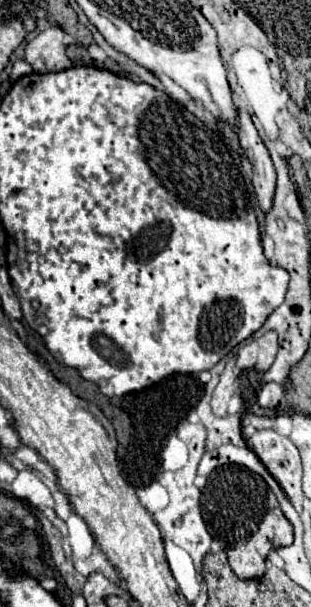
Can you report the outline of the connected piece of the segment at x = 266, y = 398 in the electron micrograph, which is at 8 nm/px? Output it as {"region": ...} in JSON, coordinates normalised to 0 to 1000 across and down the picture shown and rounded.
{"region":[[[891,629],[846,633],[846,639],[839,639],[833,652],[826,652],[833,669],[846,669],[846,672],[884,672],[904,656],[910,656],[910,636],[891,633]]]}

